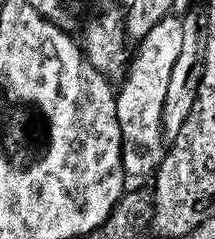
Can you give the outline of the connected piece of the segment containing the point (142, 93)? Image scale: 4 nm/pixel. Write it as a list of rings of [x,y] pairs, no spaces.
[[[167,16],[149,30],[140,42],[138,51],[127,67],[127,72],[116,94],[116,117],[121,133],[121,158],[128,176],[147,175],[156,172],[165,150],[165,138],[161,128],[163,102],[176,58],[183,47],[183,19]]]

